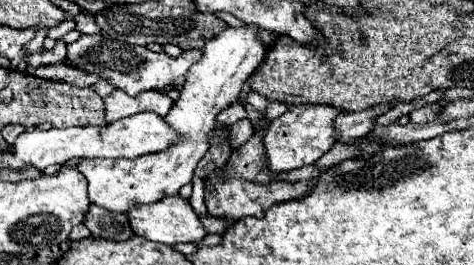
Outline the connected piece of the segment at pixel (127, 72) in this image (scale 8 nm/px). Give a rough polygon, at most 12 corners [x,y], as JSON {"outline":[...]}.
{"outline":[[104,36],[68,44],[66,64],[136,96],[182,86],[202,58]]}

